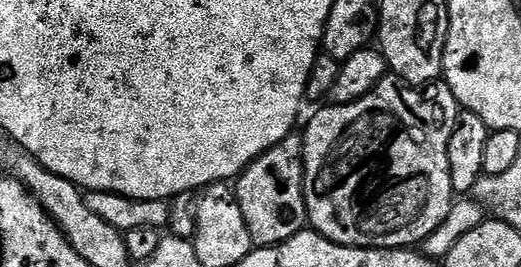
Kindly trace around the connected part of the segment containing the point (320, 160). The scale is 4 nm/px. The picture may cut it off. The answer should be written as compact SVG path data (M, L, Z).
M388 74L374 89L365 97L361 97L357 101L353 101L349 105L323 105L318 108L319 111L307 123L307 128L301 131L303 137L303 192L305 193L305 205L307 206L308 224L319 234L325 236L329 241L339 243L343 247L370 247L372 249L411 249L416 245L422 244L425 237L429 237L429 233L433 233L433 229L437 229L437 225L441 225L441 221L445 221L445 217L449 213L453 202L453 192L451 190L451 178L449 177L449 137L453 137L455 132L455 122L459 116L461 108L455 99L455 94L449 89L446 81L436 81L428 83L426 87L411 87L404 79L398 79L396 75Z

